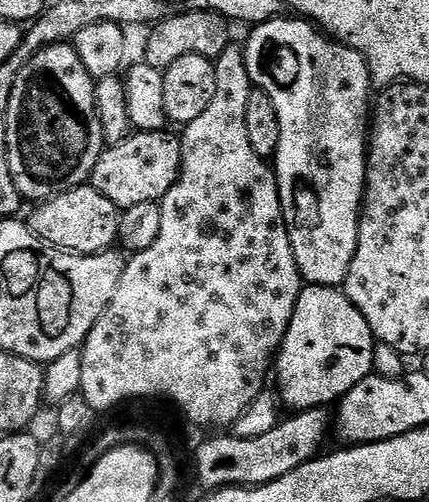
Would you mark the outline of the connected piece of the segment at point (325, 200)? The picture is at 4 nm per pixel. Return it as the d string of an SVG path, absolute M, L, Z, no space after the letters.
M284 16L274 22L267 22L255 27L248 38L248 46L243 47L246 68L250 72L250 80L255 89L266 92L270 100L274 100L274 112L278 112L280 139L278 152L274 159L276 183L280 189L280 203L286 220L286 228L290 236L290 244L294 248L294 260L300 269L301 279L313 286L343 287L346 276L350 272L350 260L354 260L354 252L358 248L358 224L360 223L360 208L364 204L364 185L368 182L368 144L370 141L370 102L368 97L374 94L372 77L368 71L366 60L354 48L343 46L325 36L313 23L301 20L296 16Z

